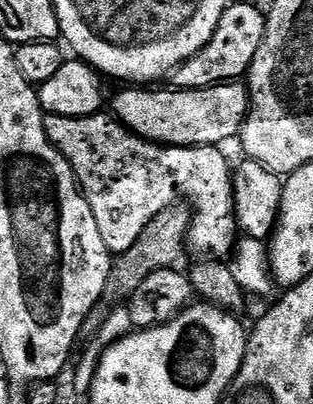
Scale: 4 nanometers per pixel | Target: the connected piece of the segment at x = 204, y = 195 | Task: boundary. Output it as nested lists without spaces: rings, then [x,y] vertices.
[[[104,112],[94,117],[46,116],[45,134],[73,168],[73,175],[95,215],[99,235],[103,237],[103,243],[109,248],[110,254],[127,252],[143,234],[143,229],[160,212],[178,204],[182,200],[180,197],[186,197],[185,201],[195,210],[187,236],[187,249],[194,253],[194,258],[225,259],[234,252],[239,230],[233,211],[233,169],[218,146],[159,145],[156,141],[146,141],[121,124],[116,117]]]

